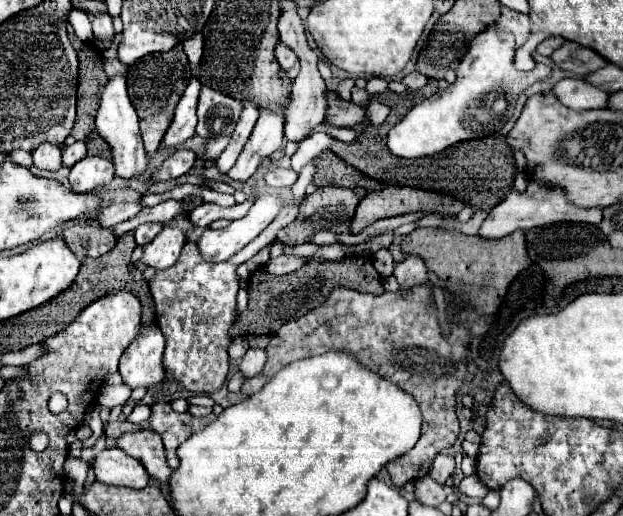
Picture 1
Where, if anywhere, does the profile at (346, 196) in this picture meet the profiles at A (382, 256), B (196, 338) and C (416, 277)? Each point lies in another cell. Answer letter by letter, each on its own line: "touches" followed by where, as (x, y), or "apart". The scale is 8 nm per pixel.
A: apart
B: touches (289, 223)
C: apart

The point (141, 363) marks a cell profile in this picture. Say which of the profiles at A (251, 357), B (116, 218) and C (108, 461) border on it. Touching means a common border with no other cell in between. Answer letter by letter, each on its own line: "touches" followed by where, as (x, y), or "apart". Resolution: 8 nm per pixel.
A: apart
B: apart
C: apart

